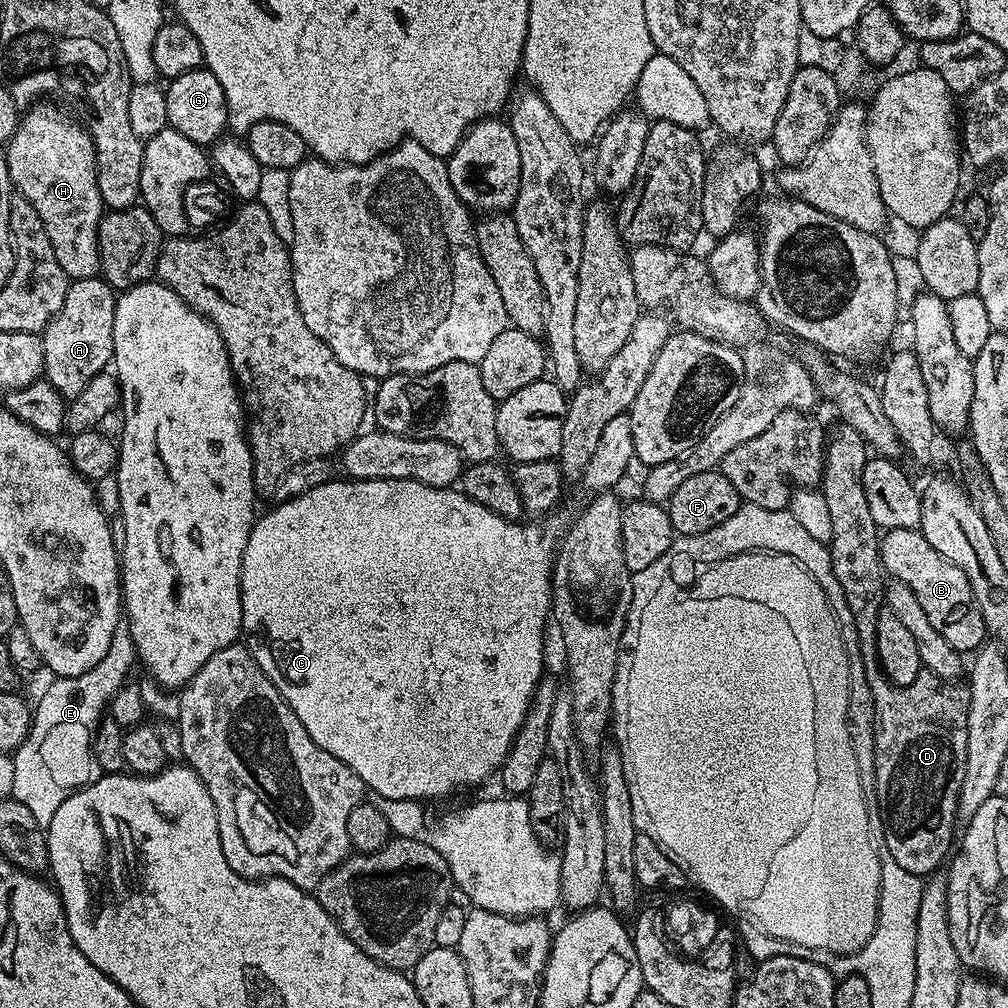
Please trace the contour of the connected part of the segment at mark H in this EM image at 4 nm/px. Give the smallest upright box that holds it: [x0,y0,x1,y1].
[2,102,106,281]

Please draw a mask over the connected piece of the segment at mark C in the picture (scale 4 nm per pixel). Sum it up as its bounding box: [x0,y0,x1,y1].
[240,478,554,802]

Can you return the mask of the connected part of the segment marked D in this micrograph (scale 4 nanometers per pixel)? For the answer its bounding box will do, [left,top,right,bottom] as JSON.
[822,422,968,878]

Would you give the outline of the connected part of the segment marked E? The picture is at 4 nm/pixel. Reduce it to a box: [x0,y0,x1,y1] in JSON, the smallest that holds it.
[12,618,136,827]

